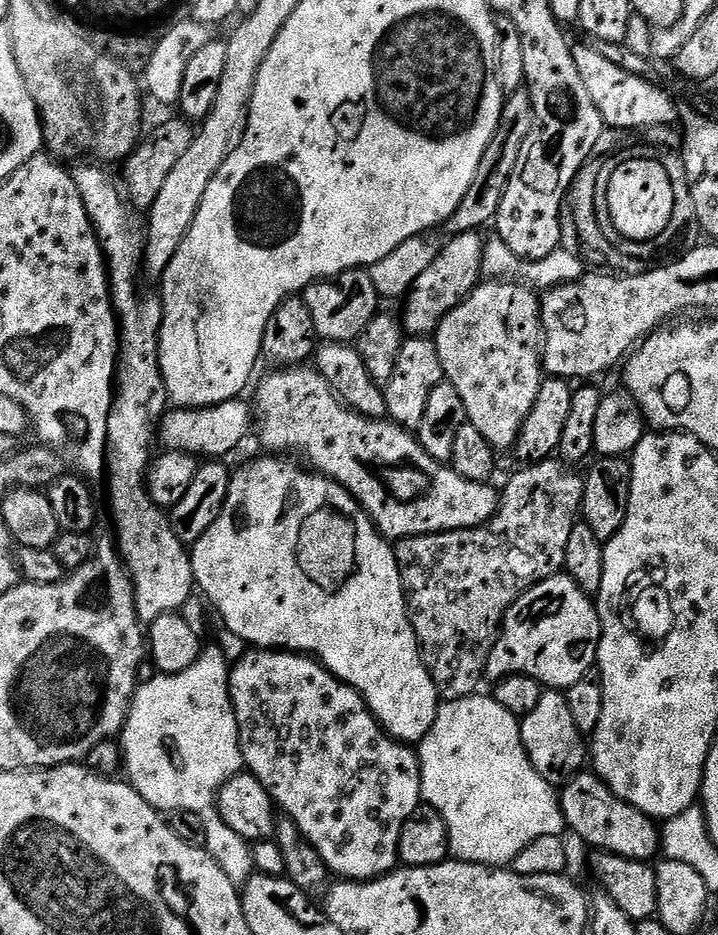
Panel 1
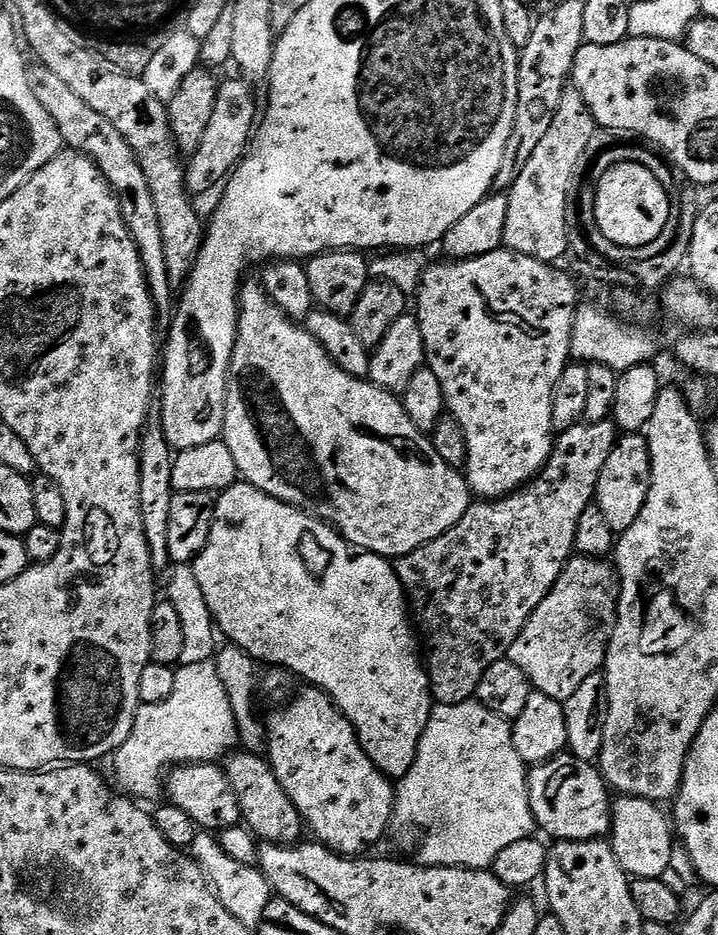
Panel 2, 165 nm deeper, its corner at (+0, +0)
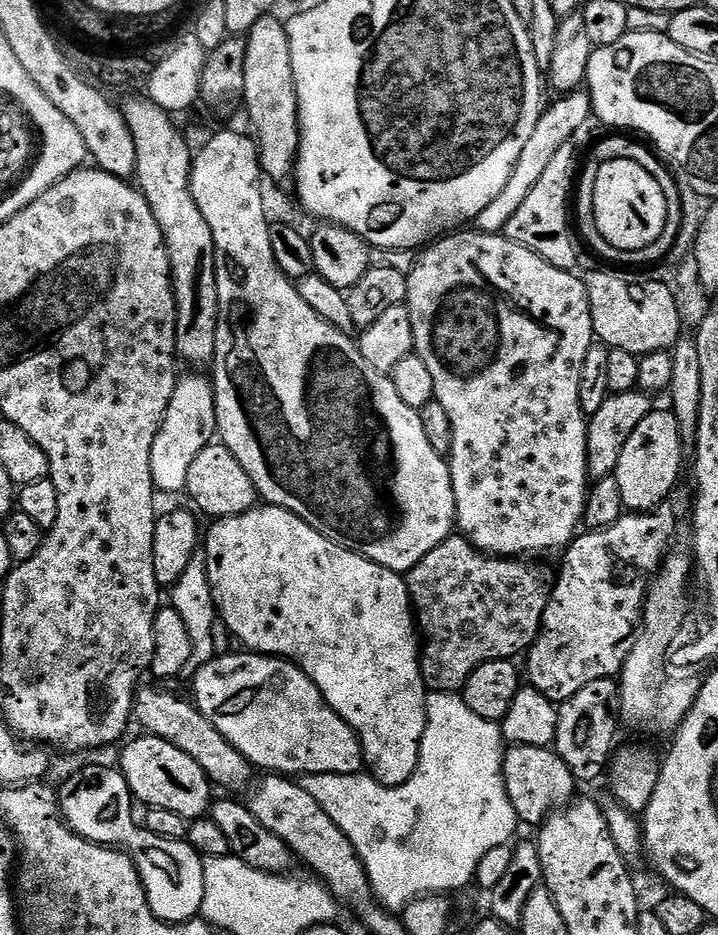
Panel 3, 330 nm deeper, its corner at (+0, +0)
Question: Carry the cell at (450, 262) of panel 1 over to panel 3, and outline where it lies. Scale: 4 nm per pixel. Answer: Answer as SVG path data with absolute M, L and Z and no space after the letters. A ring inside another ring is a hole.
M584 90L561 95L549 108L547 105L541 111L538 126L534 126L534 134L530 134L522 154L518 154L518 162L510 174L510 182L506 182L506 186L502 186L502 194L498 194L498 198L494 198L494 202L490 202L490 206L486 206L486 210L482 210L482 214L476 216L475 227L482 232L503 233L506 222L514 218L515 212L522 207L522 202L526 202L526 194L534 190L538 178L542 178L546 166L550 166L550 158L558 154L558 150L572 137L574 130L578 130L578 126L582 126L582 122L589 120L592 115L592 99Z

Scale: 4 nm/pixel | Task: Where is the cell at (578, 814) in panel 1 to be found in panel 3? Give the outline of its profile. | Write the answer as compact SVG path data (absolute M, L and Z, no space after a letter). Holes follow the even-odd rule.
M511 745L504 754L504 781L506 794L514 806L516 819L521 825L543 824L553 812L563 808L577 795L578 781L575 774L552 748Z

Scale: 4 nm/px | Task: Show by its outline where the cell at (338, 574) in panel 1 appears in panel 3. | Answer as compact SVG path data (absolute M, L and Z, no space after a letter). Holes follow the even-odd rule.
M257 506L246 514L238 514L230 518L222 518L213 523L213 528L206 532L202 550L208 559L208 577L212 600L216 603L219 619L241 640L245 649L258 652L262 656L279 656L291 660L300 667L318 686L324 695L324 701L345 720L354 730L364 751L364 768L367 775L374 777L382 786L402 786L412 777L418 766L418 758L422 750L422 734L428 721L428 705L426 703L429 689L424 686L420 669L421 641L418 639L418 625L414 619L412 600L408 597L408 581L401 573L391 572L378 566L373 560L359 556L348 548L339 548L330 538L318 534L302 518L298 518L285 508Z

